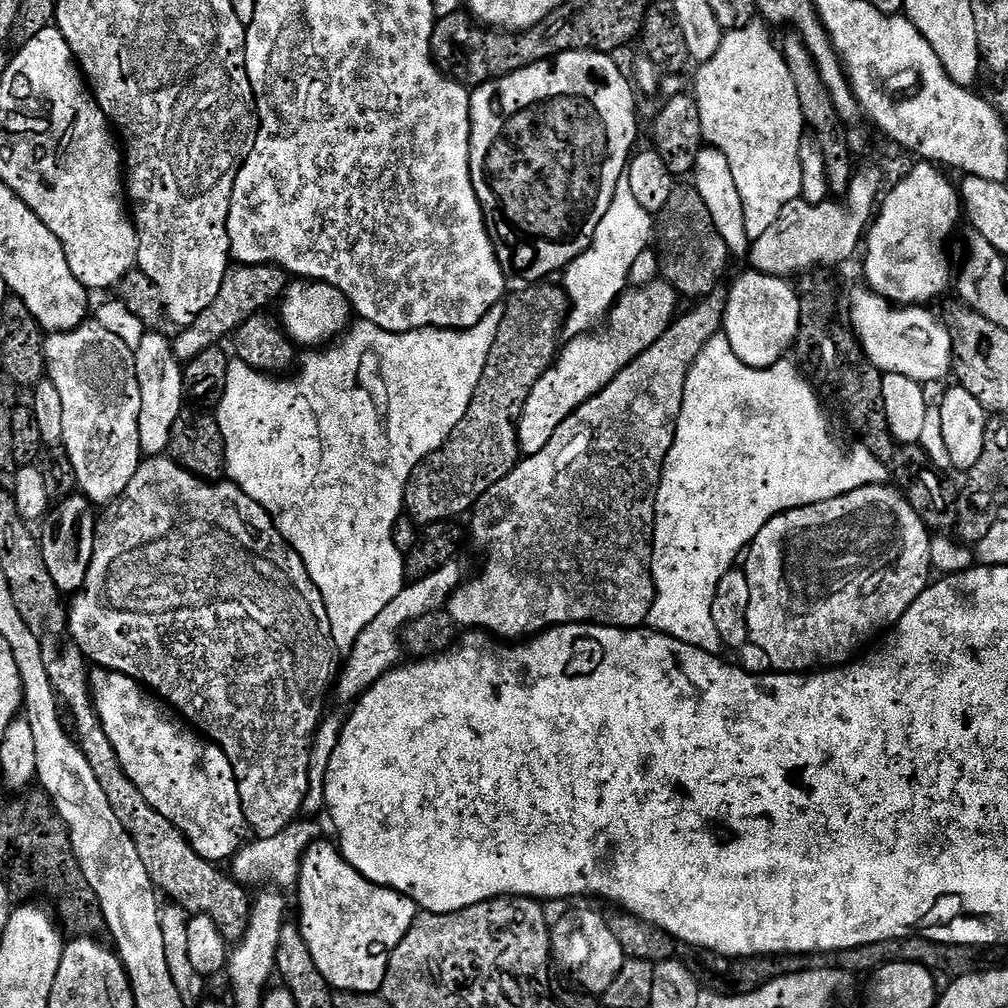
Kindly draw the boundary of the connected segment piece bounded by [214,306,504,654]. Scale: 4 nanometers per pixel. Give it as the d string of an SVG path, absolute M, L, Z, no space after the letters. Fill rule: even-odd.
M497 306L489 310L486 314L486 318L482 318L482 322L478 322L476 326L470 326L469 328L419 328L417 332L391 332L390 330L382 330L378 326L374 326L374 322L370 322L369 320L357 319L355 323L353 323L335 342L329 343L327 346L321 347L319 350L309 351L312 353L310 353L305 360L303 357L303 359L299 361L298 371L291 378L277 378L275 375L259 372L250 366L246 366L242 361L237 359L233 359L231 363L229 363L228 373L226 374L226 390L222 394L220 403L214 412L218 426L220 427L220 433L224 439L224 463L226 465L227 479L231 481L231 483L240 487L247 496L254 498L254 502L258 502L258 506L262 506L270 515L272 515L272 521L275 522L276 529L284 535L286 543L302 558L302 562L306 566L306 570L310 574L314 586L318 586L318 590L326 602L326 614L330 614L332 643L335 644L337 653L347 654L351 652L354 642L358 640L358 634L362 634L362 630L366 630L366 626L370 626L370 622L374 622L374 618L378 618L379 612L382 611L389 602L394 598L398 598L398 594L405 586L406 573L404 570L404 561L406 556L405 553L400 552L394 544L392 531L394 530L396 520L399 519L404 512L404 495L408 489L411 474L409 469L412 468L413 464L416 463L416 460L419 460L420 456L423 456L425 452L428 452L433 445L440 444L441 437L444 437L445 433L448 433L448 429L452 428L453 424L460 422L466 414L466 410L470 406L470 402L474 396L474 390L482 378L482 370L486 370L486 362L490 358L490 350L494 346L494 338L498 334L498 326L502 322L503 313L503 307Z

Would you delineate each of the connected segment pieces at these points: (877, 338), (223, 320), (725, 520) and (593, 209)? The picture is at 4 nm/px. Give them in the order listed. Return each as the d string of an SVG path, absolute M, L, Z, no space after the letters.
M864 286L849 298L848 304L847 323L859 340L863 355L881 374L902 374L925 386L950 376L954 368L952 334L945 321L943 324L928 312L932 310L924 306L897 306Z
M236 264L229 267L228 273L222 278L222 286L218 294L214 294L214 302L194 318L187 328L181 328L172 340L172 349L177 360L187 362L198 358L202 350L215 348L221 342L233 335L237 328L242 326L254 315L263 313L283 297L290 283L289 273L276 264Z
M717 334L706 342L686 378L674 446L670 446L670 454L666 454L656 495L656 525L652 539L656 597L647 627L704 652L716 654L722 648L712 613L718 582L722 582L724 575L741 559L742 553L770 518L791 508L814 506L850 494L850 490L862 486L888 484L890 480L889 468L868 448L857 446L853 452L847 452L832 437L828 416L815 390L789 362L785 358L769 368L751 368L734 354L728 337Z
M563 52L552 60L543 60L529 68L518 70L509 76L491 80L479 85L471 93L470 106L470 174L472 185L480 205L484 207L484 222L488 226L488 234L492 237L492 245L496 251L498 262L505 273L521 276L524 282L540 282L551 272L559 273L577 260L588 249L588 243L598 230L598 222L610 210L610 202L618 190L620 181L625 179L629 160L634 155L636 144L636 96L631 79L624 77L624 72L615 64L611 55L603 52Z

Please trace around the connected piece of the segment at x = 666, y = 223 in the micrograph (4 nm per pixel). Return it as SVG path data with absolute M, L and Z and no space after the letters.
M694 186L673 187L670 202L666 202L666 206L658 214L658 244L659 240L658 255L663 279L671 284L681 297L703 298L721 287L720 279L728 268L730 253L722 234L718 234L718 226L714 226L714 218L710 218L710 210L706 210L706 202L702 200L702 194L698 194Z

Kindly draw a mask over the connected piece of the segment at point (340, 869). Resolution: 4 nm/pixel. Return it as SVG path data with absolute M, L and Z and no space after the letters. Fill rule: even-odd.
M320 838L304 852L300 866L298 891L300 890L300 933L310 946L314 957L314 966L322 970L322 978L336 992L379 993L384 987L386 970L392 957L392 951L406 938L410 926L416 920L418 909L410 897L396 892L393 888L384 888L366 879L350 862L344 860L339 847L326 838Z

